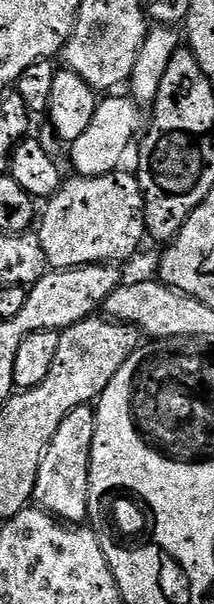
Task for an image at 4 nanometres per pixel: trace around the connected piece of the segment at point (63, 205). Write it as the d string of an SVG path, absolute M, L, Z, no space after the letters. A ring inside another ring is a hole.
M117 170L100 177L73 175L48 197L38 220L38 235L53 269L87 264L120 266L139 250L140 243L146 240L144 195L139 179L124 171Z

